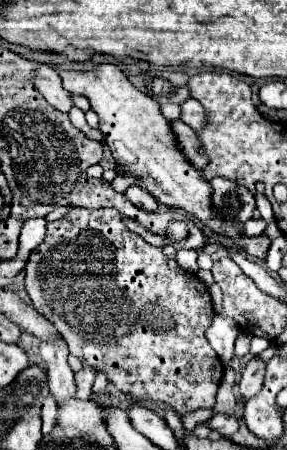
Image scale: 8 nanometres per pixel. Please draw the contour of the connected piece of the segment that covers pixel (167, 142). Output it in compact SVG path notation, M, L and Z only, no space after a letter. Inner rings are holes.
M101 63L89 71L67 71L59 65L49 67L53 67L61 75L63 87L69 93L79 93L89 99L91 109L99 115L99 129L103 133L103 139L111 149L113 159L123 167L121 175L135 175L139 179L137 185L147 189L155 199L159 199L159 203L167 207L185 209L187 213L205 221L215 233L235 239L235 243L241 245L249 255L265 259L271 241L265 235L241 237L241 225L223 223L221 219L215 219L211 211L211 187L203 179L201 171L193 169L191 163L187 163L187 159L179 153L175 137L169 129L169 121L159 111L159 103L149 95L141 93L137 87L133 87L117 65Z

